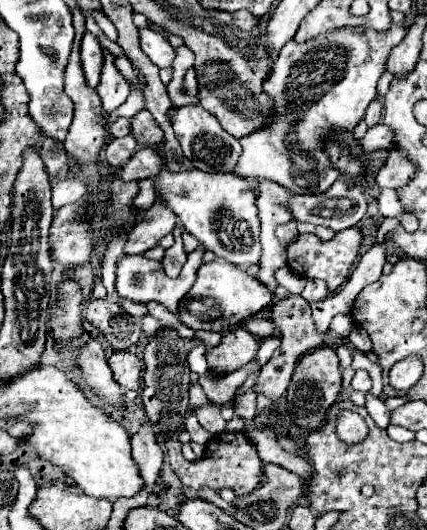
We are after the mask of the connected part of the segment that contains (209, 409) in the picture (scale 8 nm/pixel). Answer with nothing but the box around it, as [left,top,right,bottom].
[193,403,227,433]

